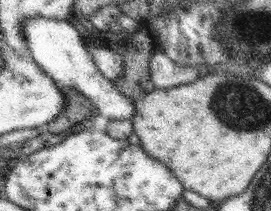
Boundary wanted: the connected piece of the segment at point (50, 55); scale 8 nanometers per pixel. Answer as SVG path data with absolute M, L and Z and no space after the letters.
M31 17L23 21L23 36L34 64L50 76L61 91L82 93L94 102L96 112L106 118L132 121L135 101L120 94L114 83L100 74L86 49L81 33L70 21Z

